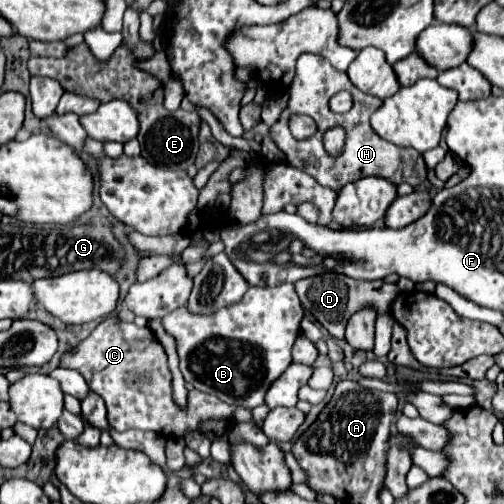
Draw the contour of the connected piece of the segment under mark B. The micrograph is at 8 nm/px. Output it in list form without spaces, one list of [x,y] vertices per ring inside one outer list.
[[[280,284],[276,288],[252,286],[238,304],[210,316],[192,314],[188,306],[180,306],[162,318],[162,326],[176,340],[180,372],[186,382],[230,406],[254,408],[264,404],[268,386],[292,364],[290,350],[300,334],[302,316],[294,284]]]

